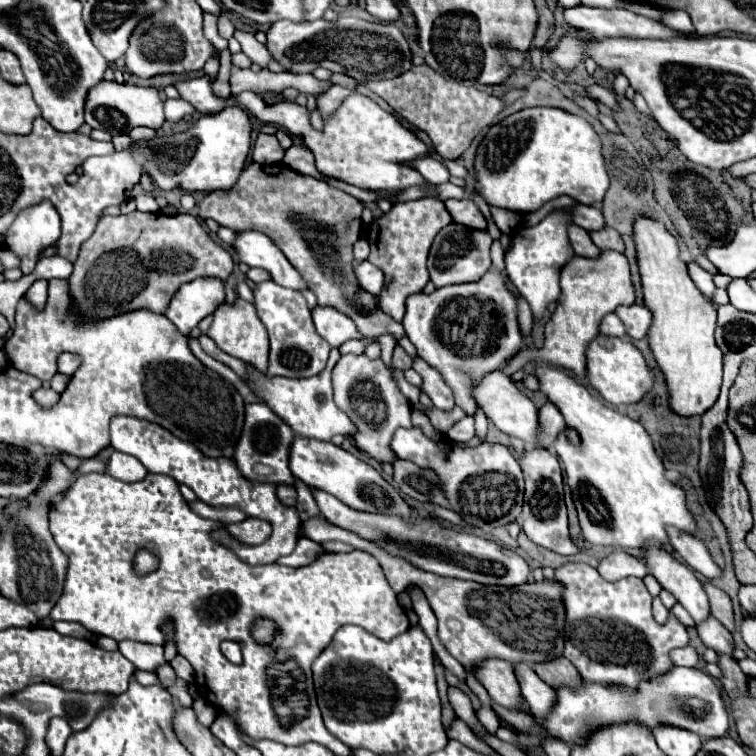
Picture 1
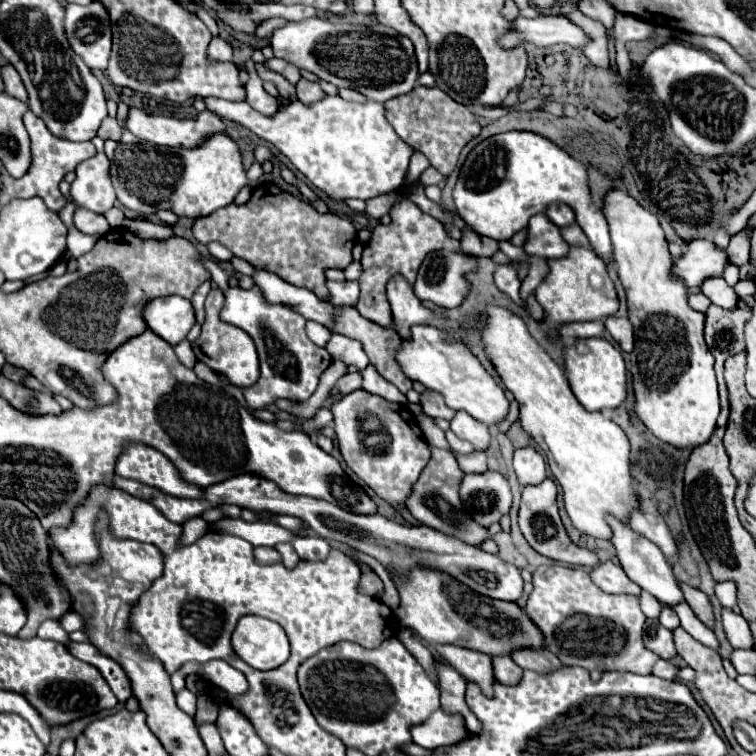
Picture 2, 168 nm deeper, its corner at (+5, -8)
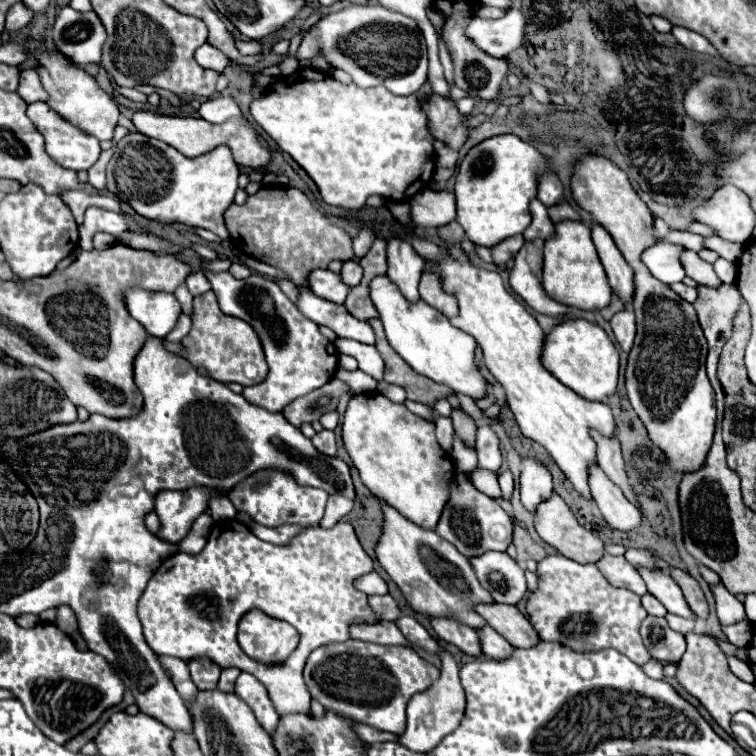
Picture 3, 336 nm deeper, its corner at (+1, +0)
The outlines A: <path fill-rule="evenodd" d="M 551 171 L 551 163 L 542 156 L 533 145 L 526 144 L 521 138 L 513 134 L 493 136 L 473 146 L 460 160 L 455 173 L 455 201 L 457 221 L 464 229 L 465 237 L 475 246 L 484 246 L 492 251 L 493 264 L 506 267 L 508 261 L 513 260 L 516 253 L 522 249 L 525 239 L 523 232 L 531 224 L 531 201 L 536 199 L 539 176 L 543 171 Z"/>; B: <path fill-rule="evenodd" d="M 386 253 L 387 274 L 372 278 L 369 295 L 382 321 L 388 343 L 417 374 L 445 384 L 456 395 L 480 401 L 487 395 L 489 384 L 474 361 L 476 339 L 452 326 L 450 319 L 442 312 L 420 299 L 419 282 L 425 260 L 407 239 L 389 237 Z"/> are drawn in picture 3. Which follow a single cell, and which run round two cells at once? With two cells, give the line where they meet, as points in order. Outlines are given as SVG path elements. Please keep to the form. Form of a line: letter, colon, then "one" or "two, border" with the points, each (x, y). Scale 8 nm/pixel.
A: two, border (522, 234), (507, 237), (491, 249)
B: two, border (387, 274), (407, 299), (410, 301), (419, 299)

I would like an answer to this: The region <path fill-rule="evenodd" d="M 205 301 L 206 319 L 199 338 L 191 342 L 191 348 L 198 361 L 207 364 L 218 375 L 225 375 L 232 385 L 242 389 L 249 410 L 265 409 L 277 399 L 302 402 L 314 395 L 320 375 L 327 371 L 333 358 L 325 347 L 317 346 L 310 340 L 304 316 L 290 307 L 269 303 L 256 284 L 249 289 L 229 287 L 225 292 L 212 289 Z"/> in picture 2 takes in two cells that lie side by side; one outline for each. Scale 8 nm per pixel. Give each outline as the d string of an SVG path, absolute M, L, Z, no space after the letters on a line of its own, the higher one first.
M254 284L249 289L225 289L225 306L220 317L248 333L257 349L259 378L253 386L242 389L249 410L265 409L277 399L302 402L314 395L320 375L327 371L333 358L325 347L317 346L310 340L305 330L304 316L290 307L269 303Z
M218 288L212 289L205 301L206 319L202 324L202 332L195 342L191 342L195 357L198 361L207 364L218 375L225 375L234 386L240 389L253 386L260 375L259 359L254 340L242 328L221 320L220 313L225 306L225 292Z

